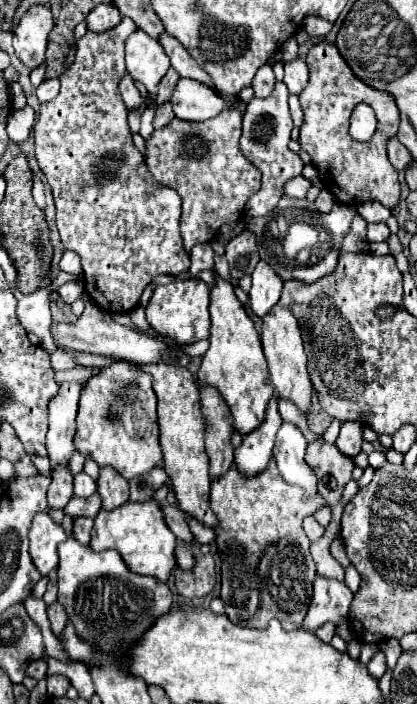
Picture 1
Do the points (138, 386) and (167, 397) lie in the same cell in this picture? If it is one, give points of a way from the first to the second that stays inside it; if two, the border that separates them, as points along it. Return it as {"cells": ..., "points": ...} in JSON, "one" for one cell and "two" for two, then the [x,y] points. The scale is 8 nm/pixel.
{"cells":"two","points":[[153,384],[154,392],[156,392],[157,396],[157,421],[159,426],[159,443],[163,452],[162,463]]}

